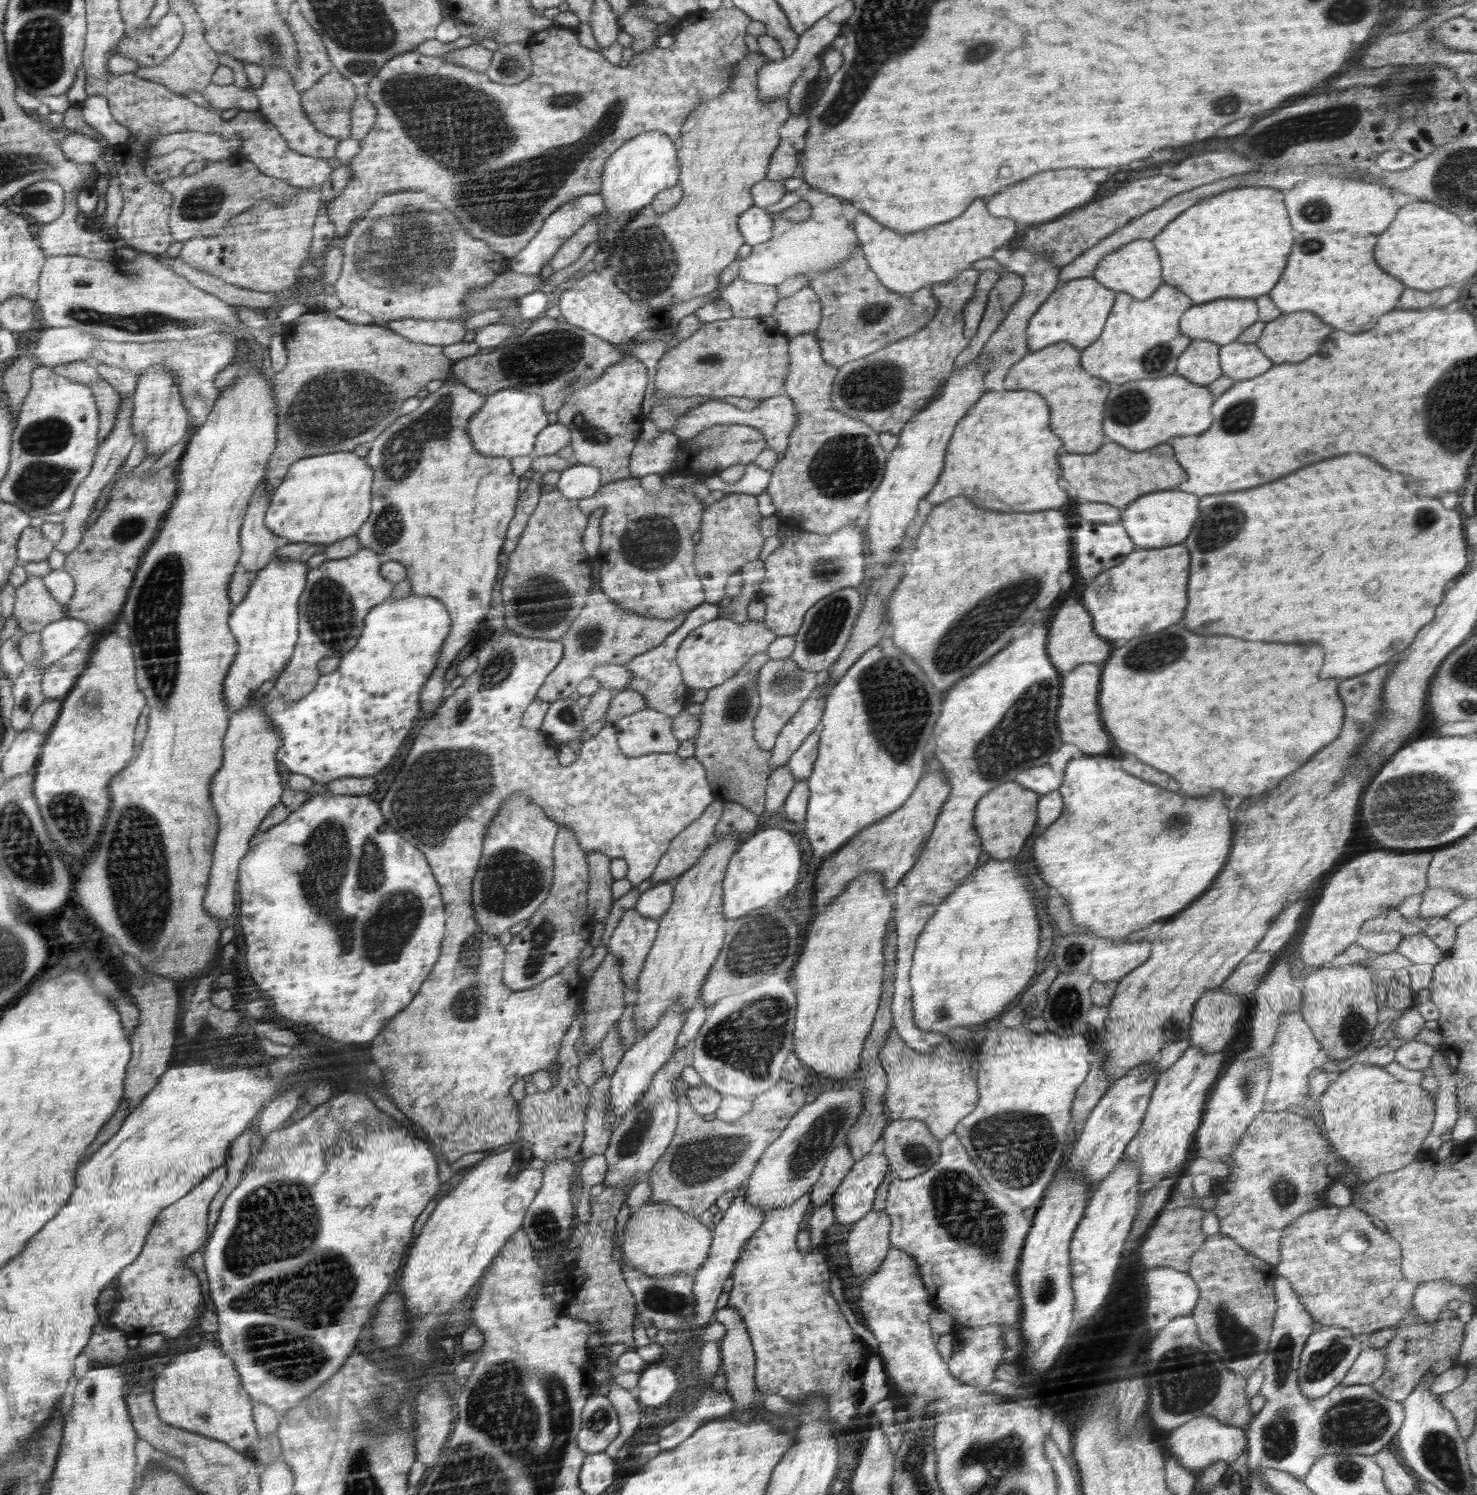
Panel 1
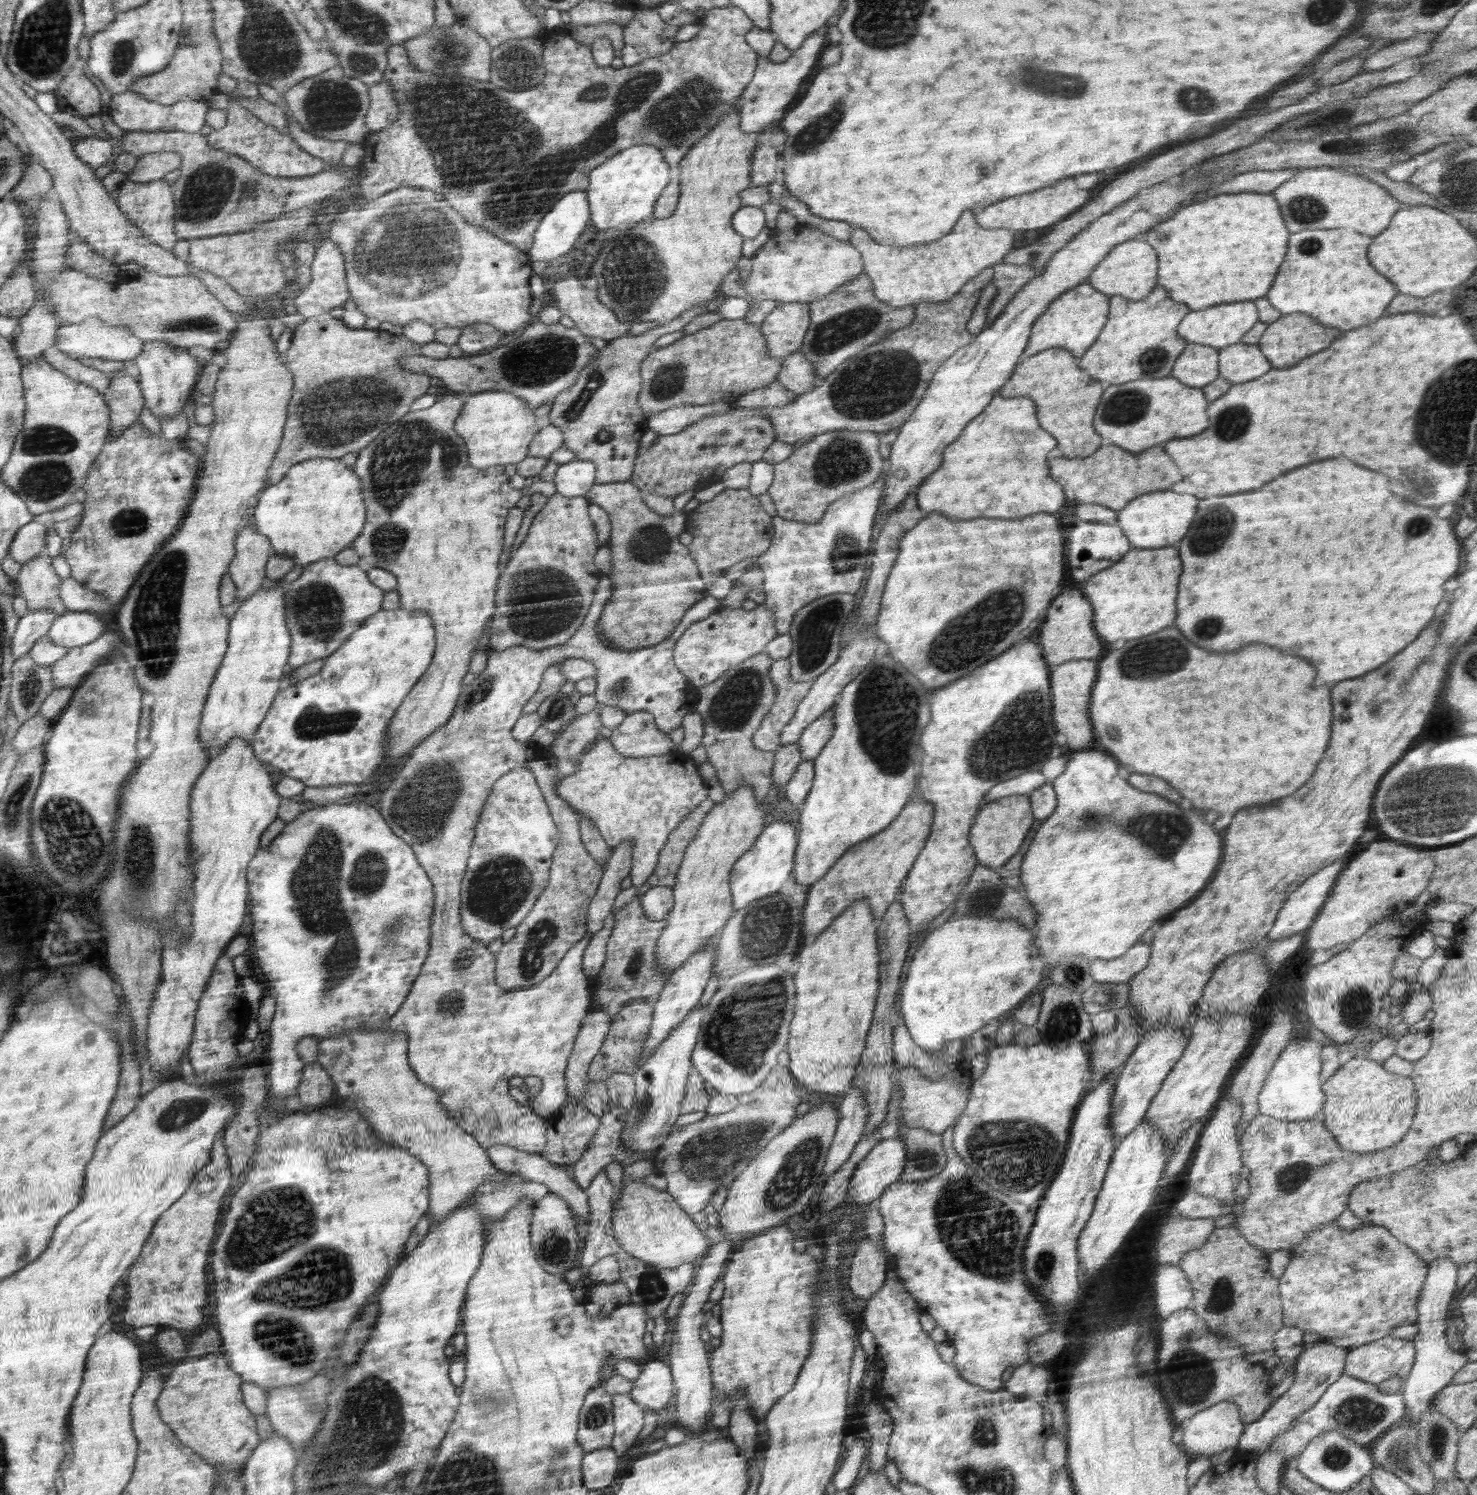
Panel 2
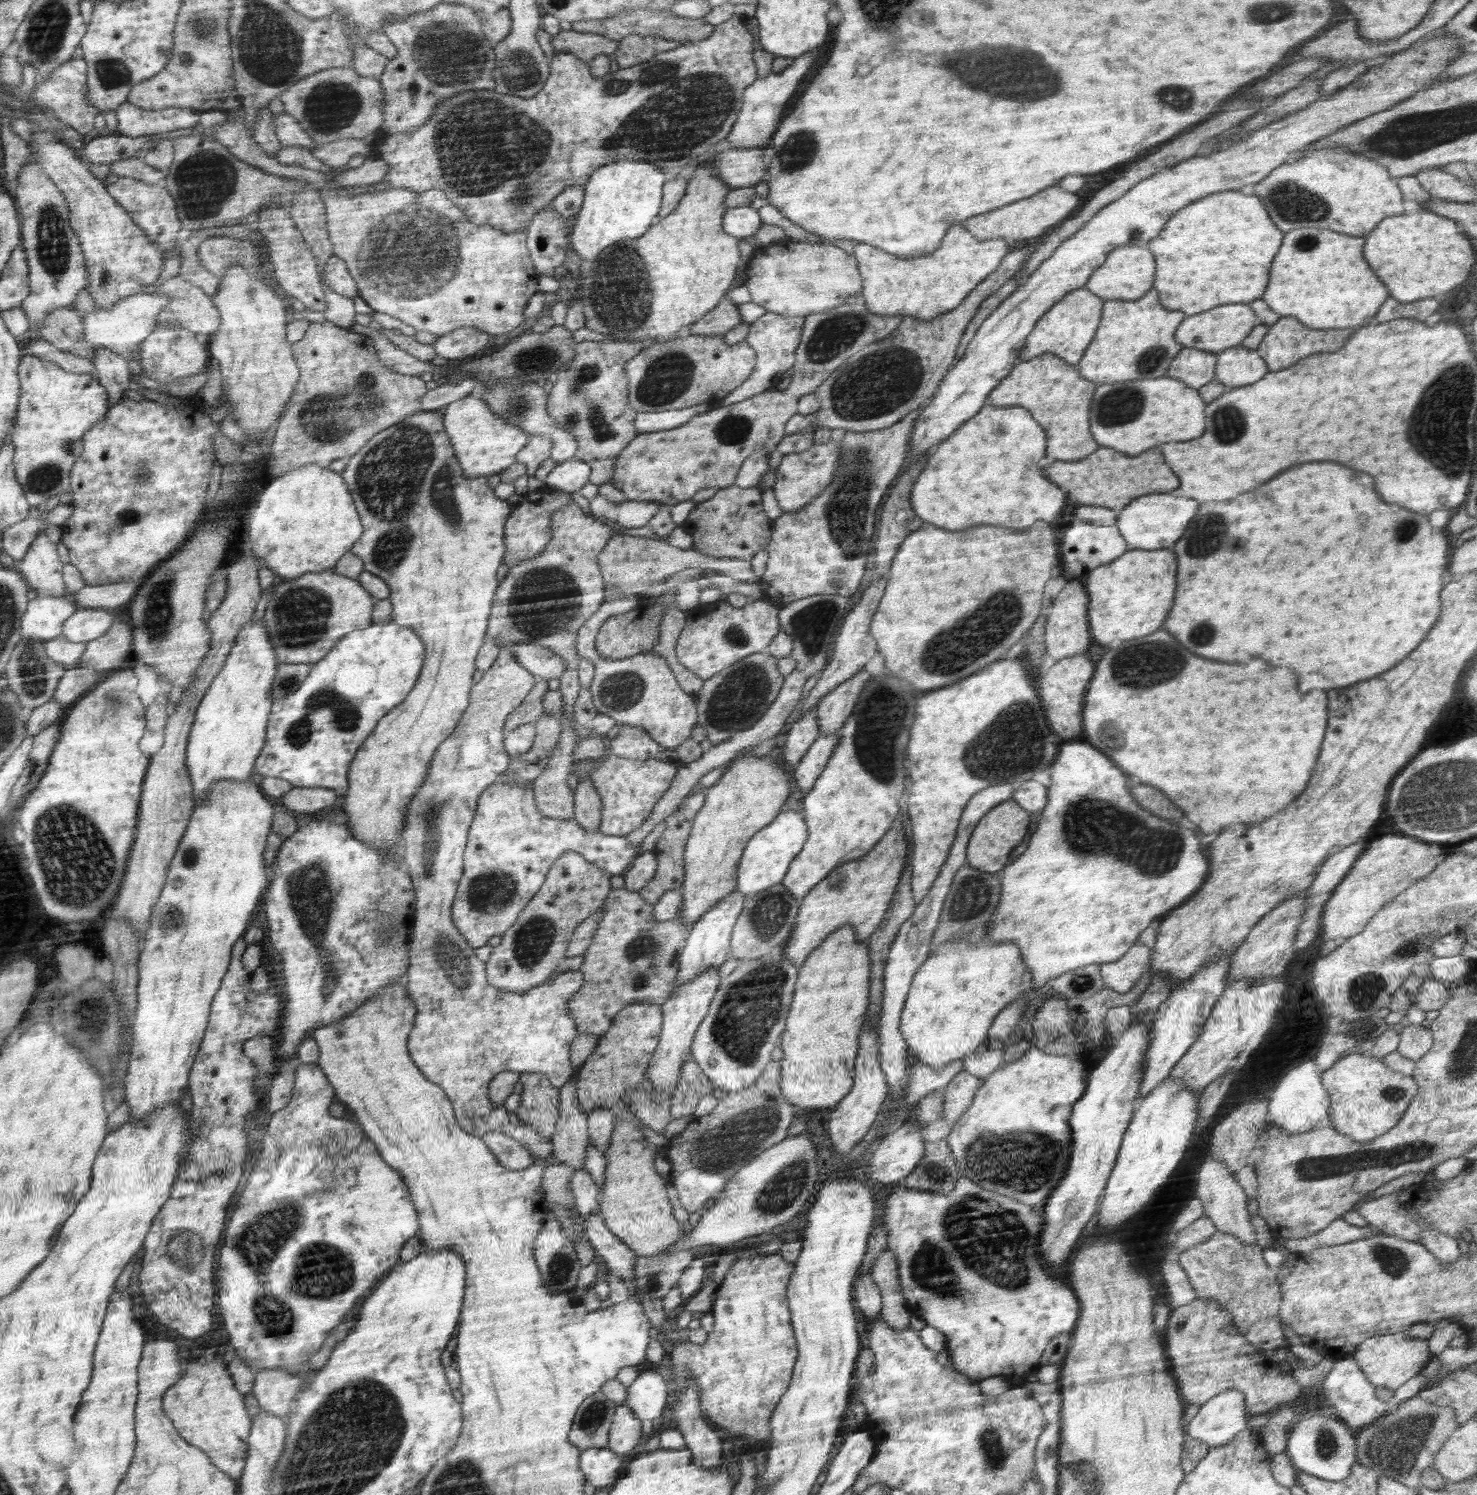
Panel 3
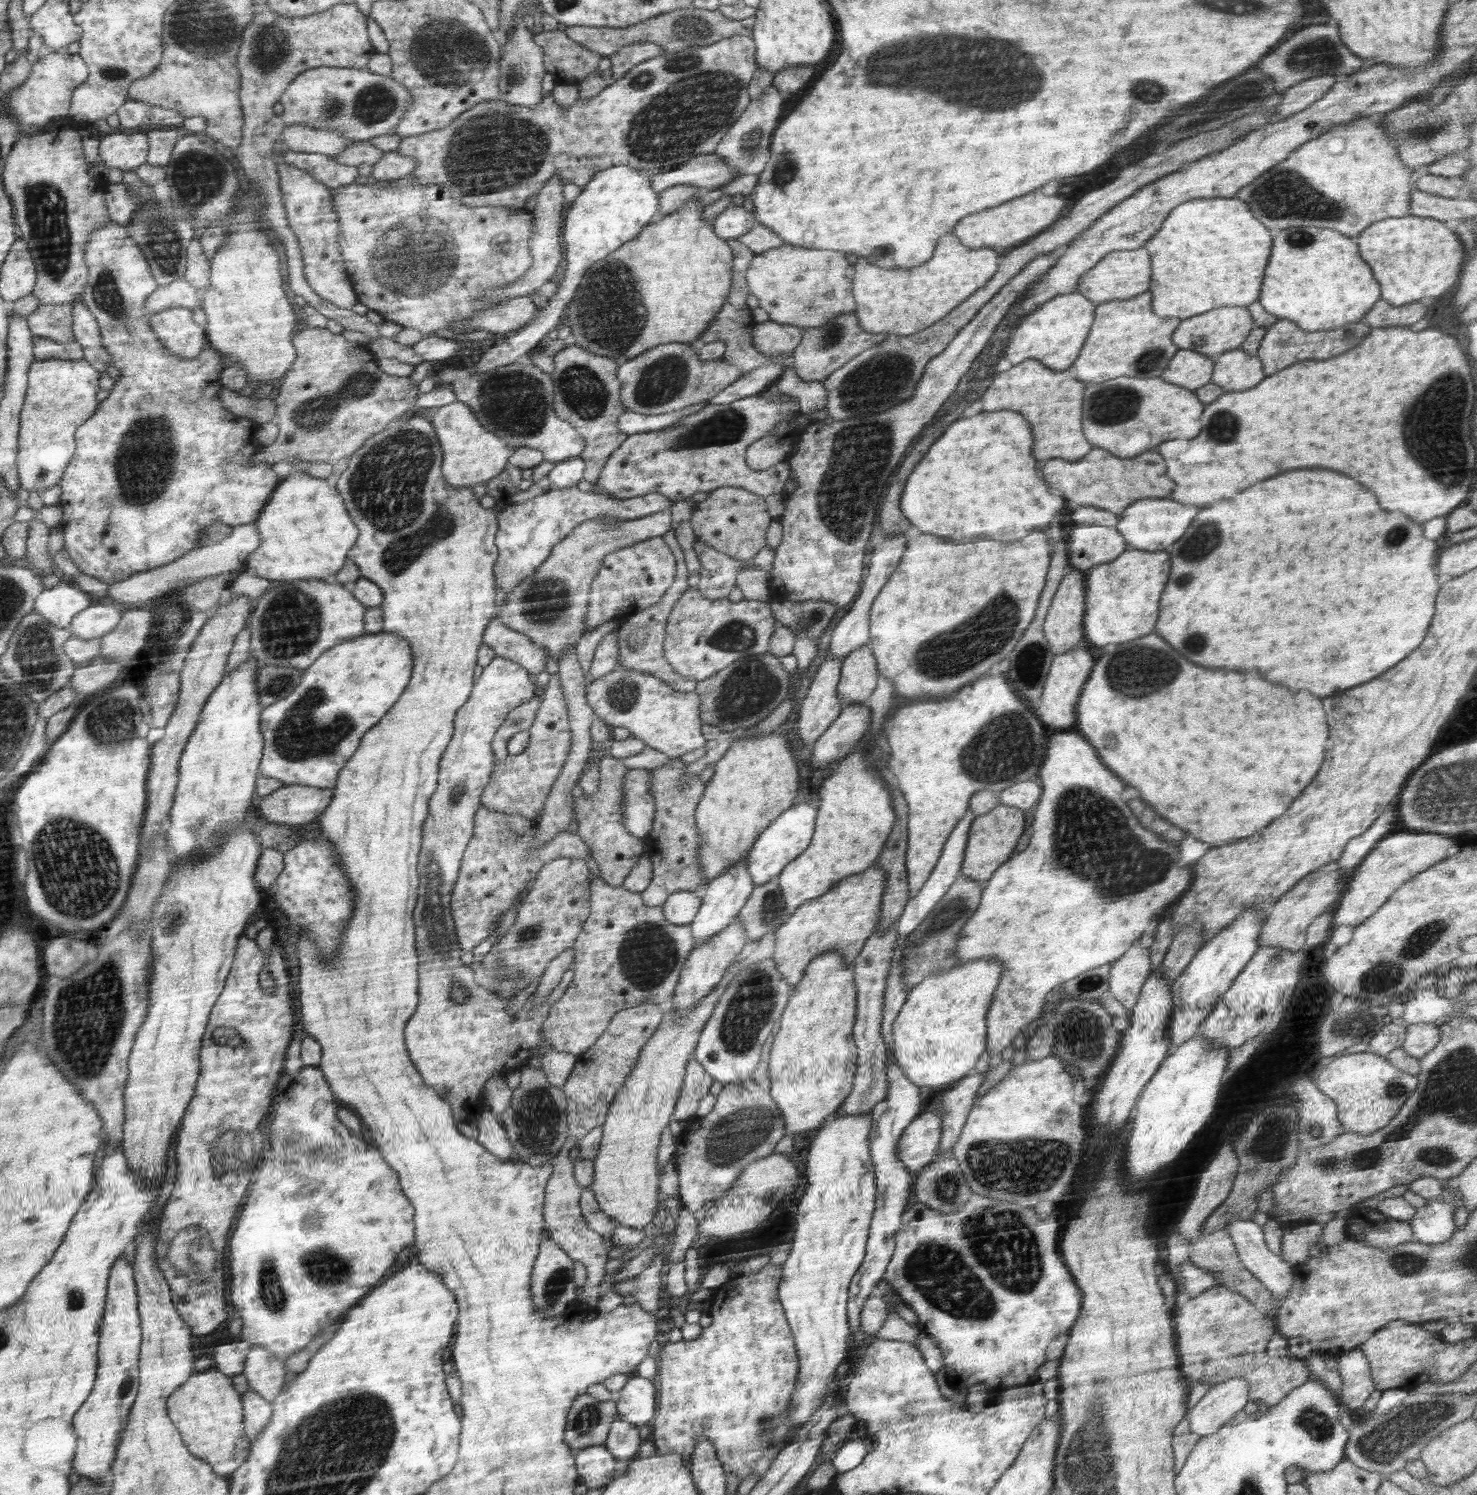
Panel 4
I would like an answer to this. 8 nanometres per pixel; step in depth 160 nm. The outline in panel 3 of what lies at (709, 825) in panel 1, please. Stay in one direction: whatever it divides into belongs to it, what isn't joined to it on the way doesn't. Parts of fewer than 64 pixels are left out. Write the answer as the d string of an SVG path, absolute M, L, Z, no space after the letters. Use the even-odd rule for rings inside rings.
M689 794L681 806L678 807L670 816L667 816L663 822L666 828L658 839L655 847L651 850L658 858L658 871L654 878L638 893L645 901L655 905L659 902L660 896L665 892L680 889L684 882L684 851L687 843L689 832L691 831L693 820L696 818L698 811L704 806L705 794L691 795Z

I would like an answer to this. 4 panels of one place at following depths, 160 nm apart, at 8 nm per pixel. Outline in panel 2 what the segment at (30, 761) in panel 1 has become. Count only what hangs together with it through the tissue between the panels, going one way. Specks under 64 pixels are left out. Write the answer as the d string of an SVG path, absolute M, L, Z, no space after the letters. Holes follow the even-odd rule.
M40 714L27 720L19 729L10 749L14 749L16 752L20 752L20 756L24 756L34 748L46 746L50 739L52 726L54 726L54 720L44 718Z

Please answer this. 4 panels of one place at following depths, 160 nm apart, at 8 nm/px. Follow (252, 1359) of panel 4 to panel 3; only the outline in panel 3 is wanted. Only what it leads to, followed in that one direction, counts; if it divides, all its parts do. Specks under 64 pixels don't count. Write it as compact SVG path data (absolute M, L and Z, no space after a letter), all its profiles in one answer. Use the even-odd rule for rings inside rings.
M260 1369L255 1376L251 1392L262 1409L286 1419L290 1400L299 1394L302 1384L298 1375L286 1374L282 1369Z

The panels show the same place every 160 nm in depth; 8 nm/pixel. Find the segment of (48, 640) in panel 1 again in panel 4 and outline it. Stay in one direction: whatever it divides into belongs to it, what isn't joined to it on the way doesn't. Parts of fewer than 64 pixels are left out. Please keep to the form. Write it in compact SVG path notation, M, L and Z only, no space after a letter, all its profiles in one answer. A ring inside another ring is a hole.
M114 602L90 605L74 616L69 627L74 637L101 638L119 625L125 609Z

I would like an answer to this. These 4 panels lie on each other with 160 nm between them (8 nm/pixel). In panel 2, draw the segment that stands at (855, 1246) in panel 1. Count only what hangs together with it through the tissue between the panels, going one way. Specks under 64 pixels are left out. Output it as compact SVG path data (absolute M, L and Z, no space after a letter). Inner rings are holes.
M866 1236L856 1244L857 1250L852 1256L848 1282L852 1292L868 1300L884 1285L888 1261L884 1256L884 1249L878 1243L872 1243Z

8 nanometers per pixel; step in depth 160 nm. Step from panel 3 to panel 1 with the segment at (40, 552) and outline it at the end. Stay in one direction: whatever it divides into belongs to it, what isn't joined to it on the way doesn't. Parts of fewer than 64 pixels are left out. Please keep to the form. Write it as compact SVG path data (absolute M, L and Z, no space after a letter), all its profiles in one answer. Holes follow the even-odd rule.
M30 577L30 580L17 589L17 603L14 618L18 620L20 629L27 630L28 633L41 633L49 624L65 617L65 608L53 596L48 588L44 577Z

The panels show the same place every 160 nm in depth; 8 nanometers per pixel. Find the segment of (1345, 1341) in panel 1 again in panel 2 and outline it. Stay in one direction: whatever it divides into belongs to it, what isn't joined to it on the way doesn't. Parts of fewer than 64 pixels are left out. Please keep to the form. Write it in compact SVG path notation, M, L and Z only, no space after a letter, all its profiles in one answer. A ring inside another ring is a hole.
M1320 1338L1316 1341L1312 1348L1303 1349L1302 1354L1298 1356L1296 1367L1294 1368L1294 1380L1292 1386L1277 1399L1274 1399L1270 1408L1254 1422L1245 1425L1244 1432L1238 1441L1236 1451L1239 1453L1261 1454L1269 1444L1286 1428L1290 1428L1295 1424L1295 1420L1304 1414L1318 1399L1323 1392L1344 1373L1345 1360L1349 1350L1334 1344L1332 1339Z

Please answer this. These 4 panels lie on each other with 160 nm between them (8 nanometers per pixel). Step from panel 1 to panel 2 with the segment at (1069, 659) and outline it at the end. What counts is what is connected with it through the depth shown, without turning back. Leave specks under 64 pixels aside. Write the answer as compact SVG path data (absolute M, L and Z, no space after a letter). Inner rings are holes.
M1064 587L1056 598L1052 599L1040 621L1040 646L1043 656L1050 666L1055 667L1068 661L1100 656L1104 646L1098 640L1098 636L1094 634L1092 618L1094 618L1092 605L1079 589Z

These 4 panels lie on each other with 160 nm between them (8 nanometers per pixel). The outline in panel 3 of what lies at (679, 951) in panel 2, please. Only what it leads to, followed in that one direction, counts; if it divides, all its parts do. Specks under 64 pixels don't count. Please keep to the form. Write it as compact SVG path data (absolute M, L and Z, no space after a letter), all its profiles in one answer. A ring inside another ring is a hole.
M740 756L723 772L721 778L706 790L704 806L696 814L684 851L683 906L680 922L690 930L698 919L716 906L720 899L727 898L737 886L738 864L746 843L764 826L768 826L778 816L782 804L790 794L790 782L786 778L786 766L767 756Z

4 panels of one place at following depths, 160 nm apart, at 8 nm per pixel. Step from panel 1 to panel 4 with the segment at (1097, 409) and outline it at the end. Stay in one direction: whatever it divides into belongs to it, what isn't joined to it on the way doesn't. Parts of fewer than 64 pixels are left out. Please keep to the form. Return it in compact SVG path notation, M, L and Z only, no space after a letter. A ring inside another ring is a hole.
M1030 359L996 374L992 386L980 398L981 412L1006 409L1024 416L1034 434L1032 452L1036 460L1049 461L1054 456L1056 459L1077 461L1094 447L1082 436L1082 392L1085 386L1072 378L1067 369L1056 372L1039 360Z

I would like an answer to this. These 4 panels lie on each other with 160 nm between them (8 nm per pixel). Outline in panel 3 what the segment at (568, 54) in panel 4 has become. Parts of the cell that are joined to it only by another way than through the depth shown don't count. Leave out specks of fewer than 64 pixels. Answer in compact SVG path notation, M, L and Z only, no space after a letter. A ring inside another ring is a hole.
M572 30L560 31L551 36L554 53L572 53L590 64L597 56L612 55L619 50L620 41L592 33L578 33Z

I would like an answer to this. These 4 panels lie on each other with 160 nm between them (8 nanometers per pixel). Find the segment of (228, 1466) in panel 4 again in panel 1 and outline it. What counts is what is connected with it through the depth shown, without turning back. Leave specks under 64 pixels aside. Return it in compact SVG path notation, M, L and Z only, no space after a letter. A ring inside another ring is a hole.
M204 1336L202 1344L198 1348L192 1349L192 1352L176 1356L166 1368L161 1372L162 1380L156 1379L153 1401L157 1406L157 1415L162 1422L172 1426L201 1434L216 1440L225 1442L230 1448L242 1453L248 1450L250 1446L255 1446L258 1440L258 1429L255 1427L254 1408L251 1395L240 1384L240 1376L234 1370L234 1364L228 1356L222 1358L220 1348L214 1346L217 1342L214 1336Z

